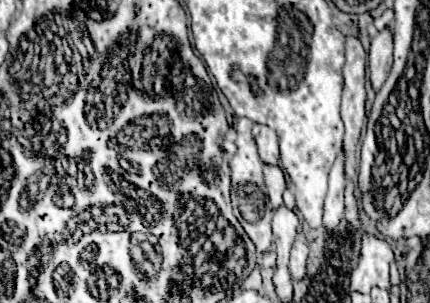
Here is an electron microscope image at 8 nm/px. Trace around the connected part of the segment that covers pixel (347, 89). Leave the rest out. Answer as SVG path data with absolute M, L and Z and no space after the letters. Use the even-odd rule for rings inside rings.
M346 38L346 64L344 64L344 94L342 94L342 120L346 126L344 134L344 150L346 150L346 176L348 176L348 188L346 188L346 220L356 228L358 222L358 210L356 210L356 200L352 196L354 190L354 176L356 176L356 144L360 138L360 130L366 124L366 112L364 112L364 102L366 102L366 90L364 90L364 66L366 66L366 52L360 44L358 38Z

